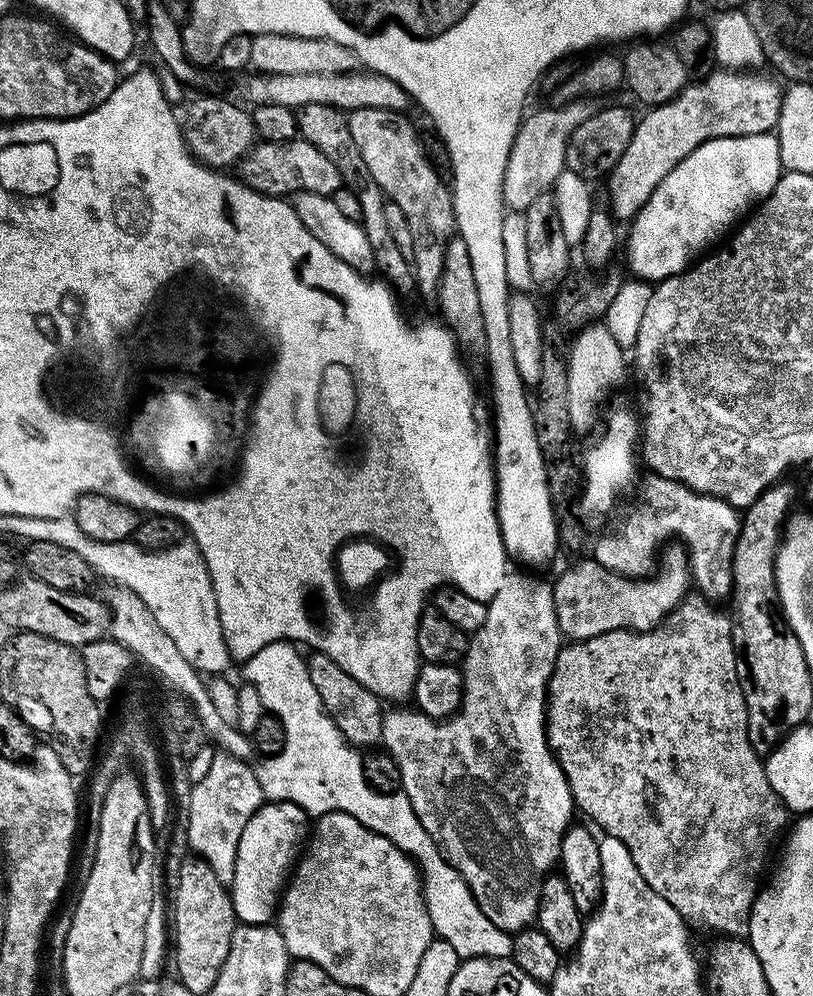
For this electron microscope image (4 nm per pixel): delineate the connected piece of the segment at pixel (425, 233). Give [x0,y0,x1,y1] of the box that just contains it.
[347,108,456,297]

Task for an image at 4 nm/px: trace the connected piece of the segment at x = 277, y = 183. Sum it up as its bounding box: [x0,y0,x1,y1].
[239,138,342,198]

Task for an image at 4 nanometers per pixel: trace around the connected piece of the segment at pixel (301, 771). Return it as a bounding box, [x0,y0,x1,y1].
[243,641,513,960]

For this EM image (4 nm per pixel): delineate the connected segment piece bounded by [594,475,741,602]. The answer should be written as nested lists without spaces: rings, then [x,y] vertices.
[[[667,475],[648,476],[644,480],[644,497],[640,500],[640,509],[630,513],[628,521],[617,532],[612,532],[597,542],[594,559],[610,571],[618,572],[622,576],[644,578],[653,571],[661,545],[669,538],[675,538],[688,551],[688,567],[692,570],[691,579],[695,587],[696,584],[700,587],[699,595],[712,602],[727,601],[732,594],[732,563],[734,546],[740,533],[740,517],[741,513],[737,509],[727,504],[725,500],[719,500],[717,496],[696,492],[693,488],[687,488],[682,482],[674,482]]]

